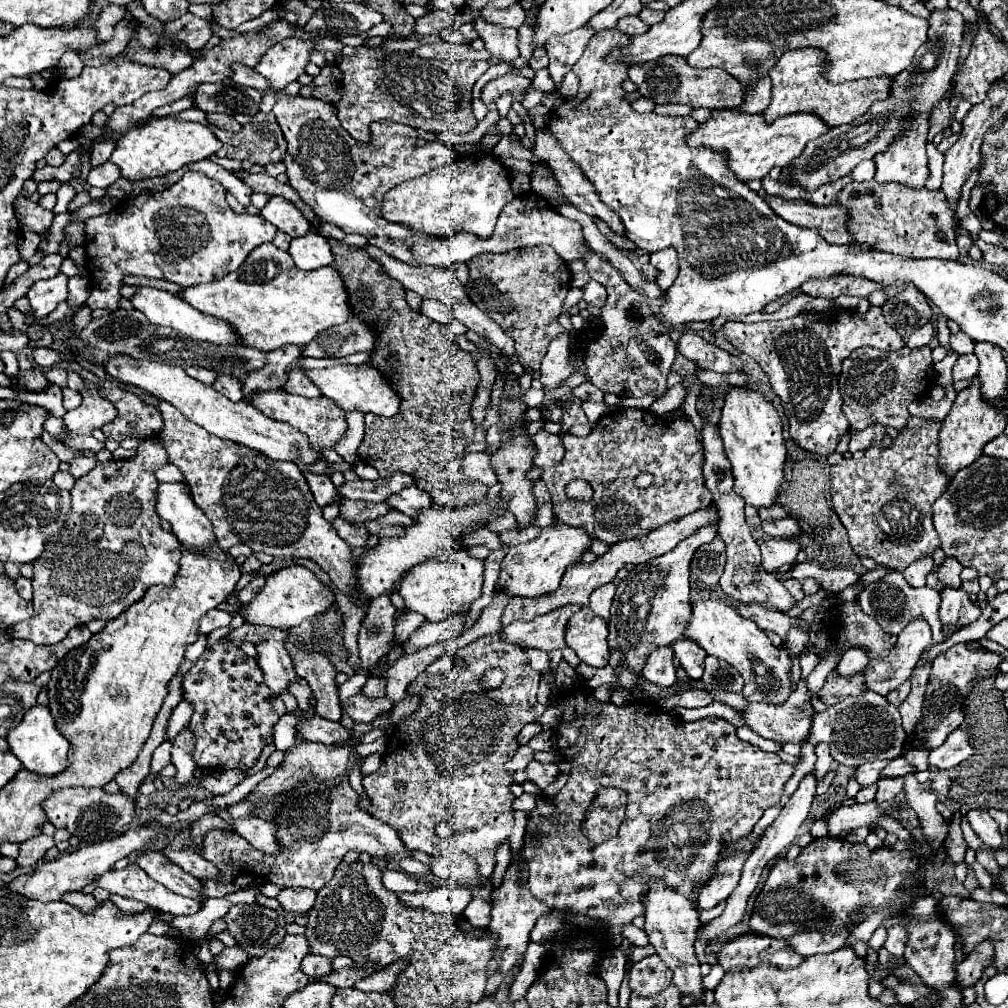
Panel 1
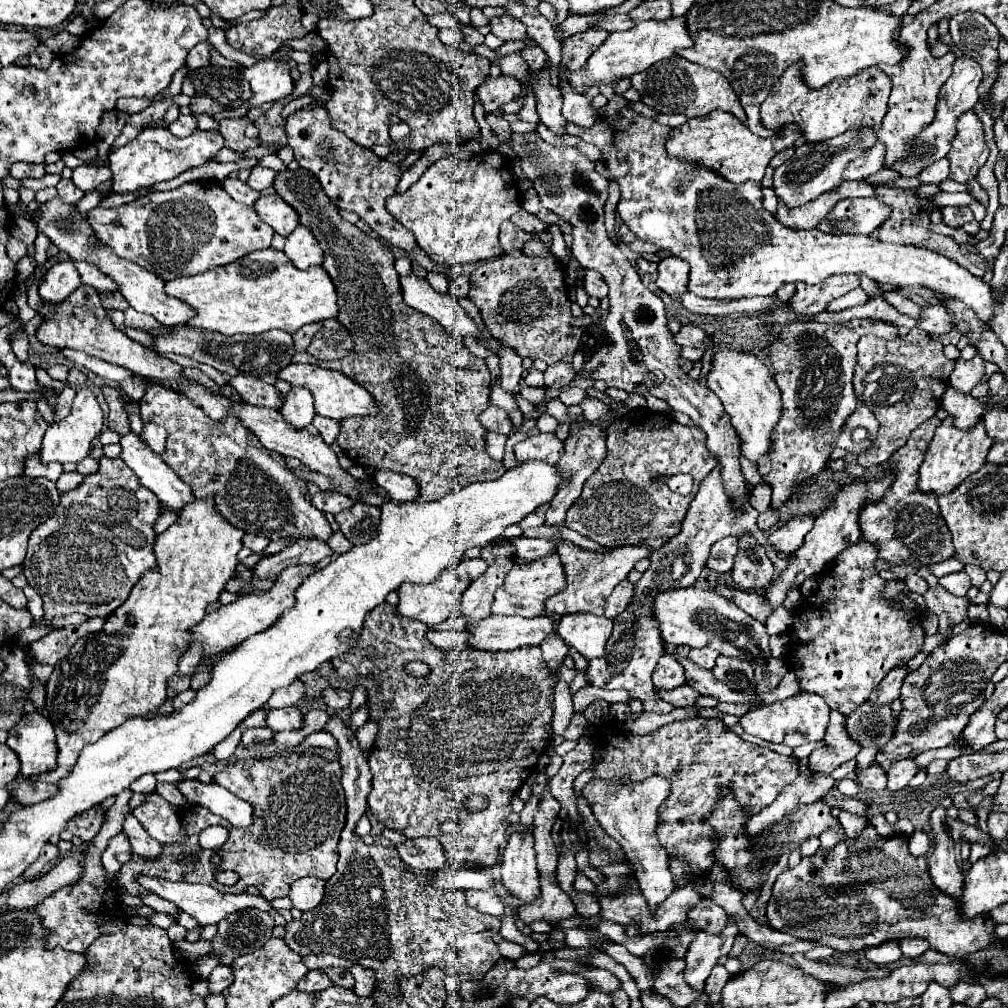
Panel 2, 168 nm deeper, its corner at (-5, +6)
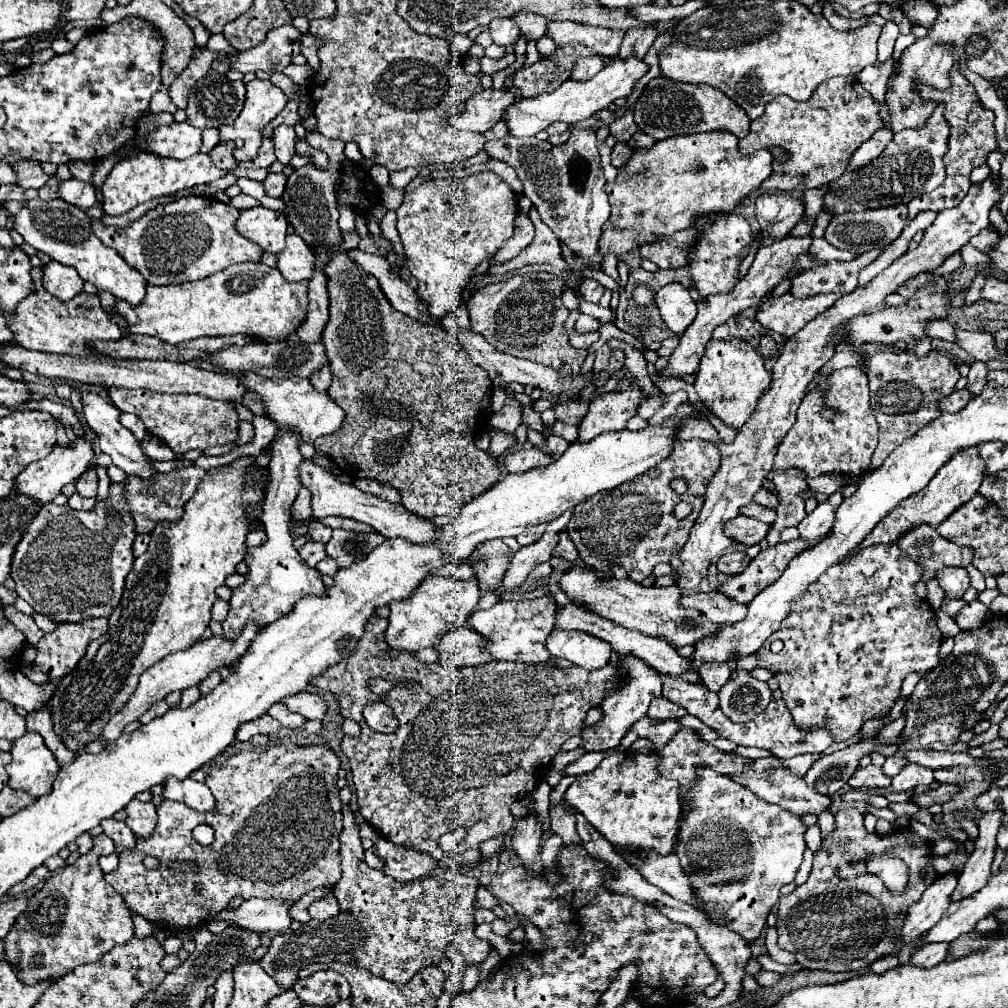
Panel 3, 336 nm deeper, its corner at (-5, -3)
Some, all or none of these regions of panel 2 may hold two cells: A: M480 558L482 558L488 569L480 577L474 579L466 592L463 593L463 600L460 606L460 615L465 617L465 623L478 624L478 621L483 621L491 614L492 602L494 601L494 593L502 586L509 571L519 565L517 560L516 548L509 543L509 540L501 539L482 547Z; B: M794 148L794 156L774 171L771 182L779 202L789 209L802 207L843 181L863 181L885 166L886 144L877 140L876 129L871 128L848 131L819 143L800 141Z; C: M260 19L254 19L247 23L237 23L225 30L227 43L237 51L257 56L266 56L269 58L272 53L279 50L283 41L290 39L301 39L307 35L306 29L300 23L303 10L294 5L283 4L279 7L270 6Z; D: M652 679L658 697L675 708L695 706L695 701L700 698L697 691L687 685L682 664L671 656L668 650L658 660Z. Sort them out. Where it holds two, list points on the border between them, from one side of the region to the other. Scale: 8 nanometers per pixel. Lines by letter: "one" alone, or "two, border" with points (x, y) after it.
A: one
B: two, border (877, 142), (866, 148), (844, 169), (842, 172), (843, 180)
C: one
D: two, border (686, 684), (681, 684), (671, 689), (657, 690)

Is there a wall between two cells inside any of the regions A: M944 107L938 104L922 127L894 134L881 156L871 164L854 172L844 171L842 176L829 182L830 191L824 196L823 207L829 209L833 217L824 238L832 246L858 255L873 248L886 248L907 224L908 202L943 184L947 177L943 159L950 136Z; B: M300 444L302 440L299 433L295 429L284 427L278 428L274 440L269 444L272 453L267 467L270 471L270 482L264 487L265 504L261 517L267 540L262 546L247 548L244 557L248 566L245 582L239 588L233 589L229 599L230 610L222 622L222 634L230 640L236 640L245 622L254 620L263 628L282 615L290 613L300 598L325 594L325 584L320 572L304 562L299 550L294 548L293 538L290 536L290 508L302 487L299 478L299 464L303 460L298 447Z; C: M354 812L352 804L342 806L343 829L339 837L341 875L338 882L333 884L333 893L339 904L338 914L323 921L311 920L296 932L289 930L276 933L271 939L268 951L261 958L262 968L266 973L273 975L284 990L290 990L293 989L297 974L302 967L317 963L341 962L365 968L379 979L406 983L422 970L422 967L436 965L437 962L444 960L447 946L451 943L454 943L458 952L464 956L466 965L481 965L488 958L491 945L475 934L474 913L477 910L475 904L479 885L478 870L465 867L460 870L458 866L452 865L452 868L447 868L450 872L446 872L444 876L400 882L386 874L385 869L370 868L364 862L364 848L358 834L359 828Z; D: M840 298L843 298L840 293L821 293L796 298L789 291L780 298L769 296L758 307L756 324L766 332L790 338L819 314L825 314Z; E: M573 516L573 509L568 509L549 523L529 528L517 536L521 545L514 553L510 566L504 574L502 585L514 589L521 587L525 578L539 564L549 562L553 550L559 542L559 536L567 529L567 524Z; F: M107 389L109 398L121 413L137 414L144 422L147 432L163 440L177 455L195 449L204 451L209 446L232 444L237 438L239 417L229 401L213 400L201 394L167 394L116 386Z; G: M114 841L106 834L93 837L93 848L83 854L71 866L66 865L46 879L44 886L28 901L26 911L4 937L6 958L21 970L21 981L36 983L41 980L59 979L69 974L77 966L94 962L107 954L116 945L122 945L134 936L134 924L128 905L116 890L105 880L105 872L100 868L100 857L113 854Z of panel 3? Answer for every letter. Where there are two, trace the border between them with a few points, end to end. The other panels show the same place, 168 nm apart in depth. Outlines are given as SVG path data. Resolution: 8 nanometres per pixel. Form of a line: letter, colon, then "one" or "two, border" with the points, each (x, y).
A: two, border (906, 205), (900, 203), (898, 205), (861, 210), (847, 210), (833, 215)
B: one
C: one
D: one
E: two, border (547, 523), (545, 529), (535, 541), (521, 546)
F: one
G: one

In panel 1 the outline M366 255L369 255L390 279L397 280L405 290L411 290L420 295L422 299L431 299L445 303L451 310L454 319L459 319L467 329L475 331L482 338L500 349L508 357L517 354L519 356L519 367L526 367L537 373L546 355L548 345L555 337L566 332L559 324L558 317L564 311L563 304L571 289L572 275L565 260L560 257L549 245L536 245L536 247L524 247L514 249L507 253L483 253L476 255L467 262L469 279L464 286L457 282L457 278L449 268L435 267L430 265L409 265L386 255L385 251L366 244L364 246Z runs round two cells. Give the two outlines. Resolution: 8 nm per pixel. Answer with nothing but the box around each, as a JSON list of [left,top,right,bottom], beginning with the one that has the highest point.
[[364,244,516,358],[465,245,572,373]]

